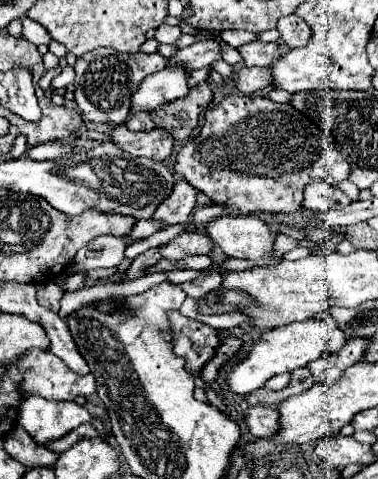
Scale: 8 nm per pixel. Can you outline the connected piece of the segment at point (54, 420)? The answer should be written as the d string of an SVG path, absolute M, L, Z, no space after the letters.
M26 396L20 404L18 422L38 444L56 440L86 422L96 428L100 438L108 439L104 424L92 418L88 410L76 402L52 402L42 396Z

